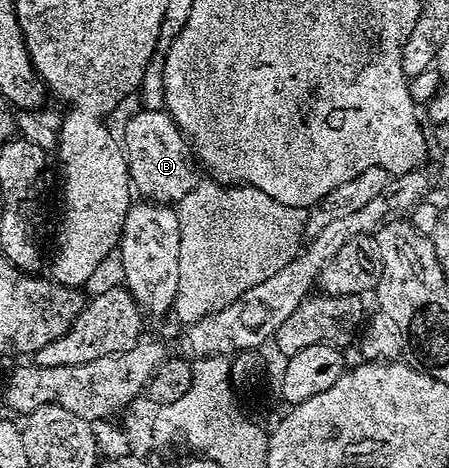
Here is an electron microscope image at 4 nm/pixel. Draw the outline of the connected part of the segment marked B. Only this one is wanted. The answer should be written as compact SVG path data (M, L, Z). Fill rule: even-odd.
M135 110L131 114L130 120L124 124L123 131L126 132L120 135L133 190L137 194L139 191L143 200L156 204L177 205L200 182L190 142L174 124L174 118L165 110L141 110Z

